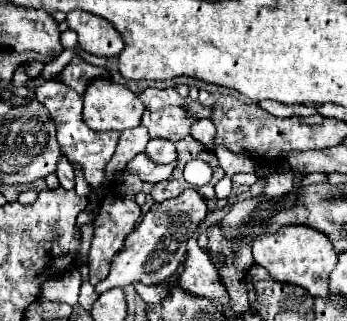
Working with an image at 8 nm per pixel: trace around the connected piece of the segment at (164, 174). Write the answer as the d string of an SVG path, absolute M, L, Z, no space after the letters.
M142 152L142 154L134 156L134 158L126 164L126 172L136 174L142 182L156 184L156 182L166 180L166 178L172 174L174 166L176 166L176 162L172 162L172 164L164 164L164 166L154 164L154 162L152 162L152 160Z

